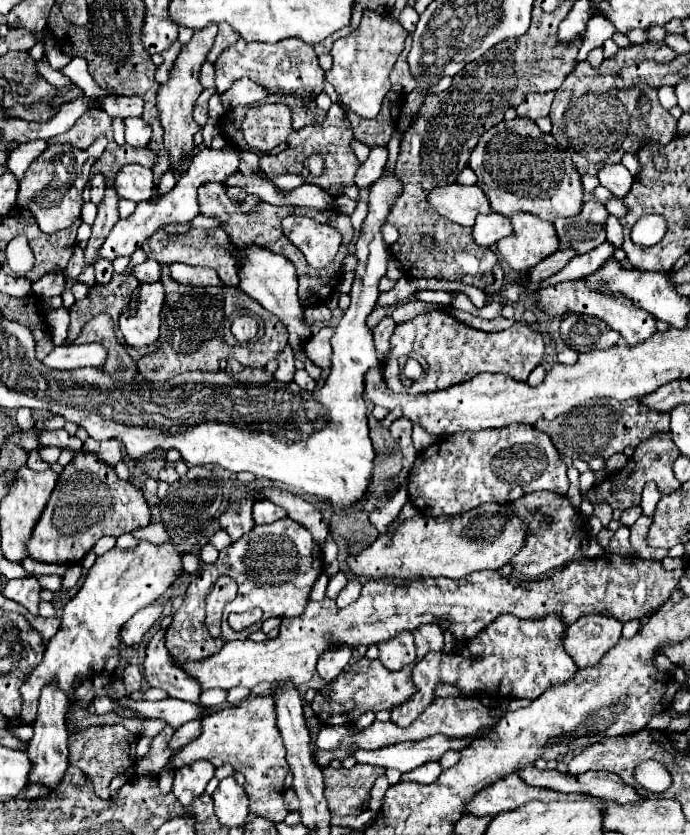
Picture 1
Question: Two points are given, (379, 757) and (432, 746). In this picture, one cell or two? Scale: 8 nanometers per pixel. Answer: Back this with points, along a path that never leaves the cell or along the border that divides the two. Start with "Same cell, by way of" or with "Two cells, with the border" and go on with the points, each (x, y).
Same cell, by way of (391, 757), (419, 746)

